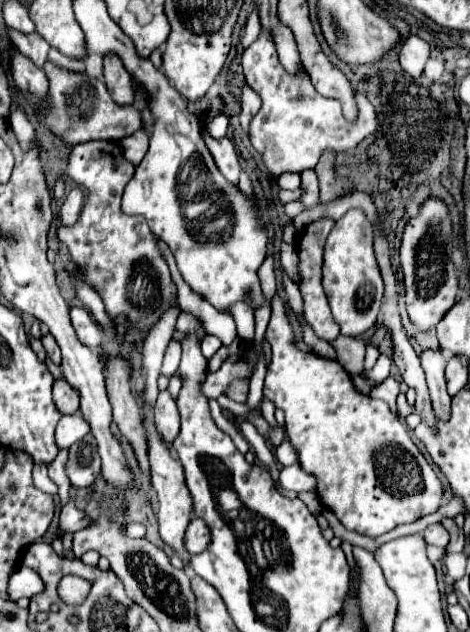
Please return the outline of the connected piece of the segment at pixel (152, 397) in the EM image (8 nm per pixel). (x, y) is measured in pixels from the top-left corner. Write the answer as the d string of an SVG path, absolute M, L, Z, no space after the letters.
M178 309L166 311L162 319L148 331L148 335L142 337L142 367L144 367L144 377L146 377L146 391L142 399L148 409L152 409L158 395L156 379L160 375L160 365L162 365L162 357L168 347L168 341L172 339L172 333L176 329L174 325L176 325L178 315L180 315Z

